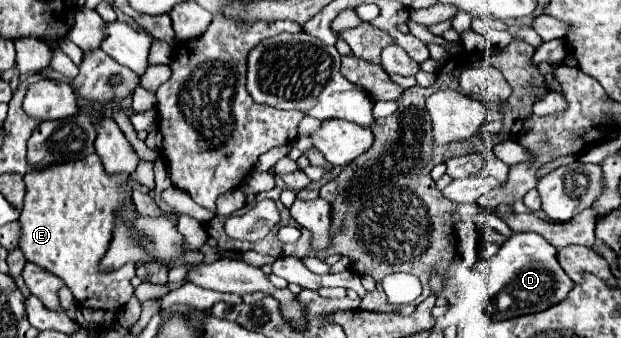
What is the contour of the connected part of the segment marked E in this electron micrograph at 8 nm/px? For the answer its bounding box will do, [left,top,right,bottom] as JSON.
[18,153,138,311]

